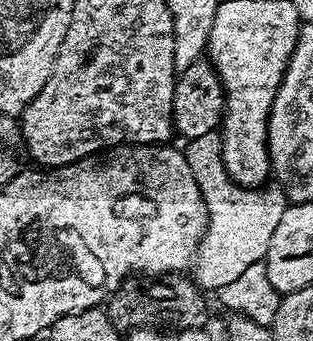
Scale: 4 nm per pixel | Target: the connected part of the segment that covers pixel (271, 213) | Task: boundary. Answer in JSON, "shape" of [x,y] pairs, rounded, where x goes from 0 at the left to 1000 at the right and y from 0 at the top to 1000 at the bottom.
{"shape":[[[693,387],[649,393],[649,405],[601,413],[588,452],[610,487],[610,510],[623,510],[623,534],[649,569],[649,592],[668,630],[668,660],[655,666],[642,716],[629,727],[623,771],[610,786],[610,818],[645,850],[690,850],[751,827],[789,780],[843,765],[853,721],[866,721],[866,686],[879,686],[879,663],[891,663],[891,639],[904,639],[904,616],[917,607],[911,563],[895,545],[847,545],[824,557],[776,551],[751,537],[712,487],[706,402]]]}

